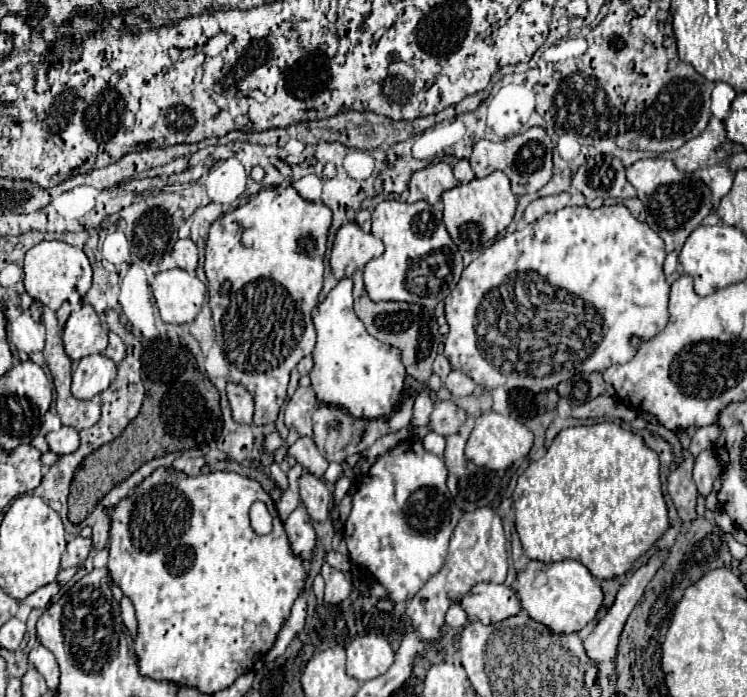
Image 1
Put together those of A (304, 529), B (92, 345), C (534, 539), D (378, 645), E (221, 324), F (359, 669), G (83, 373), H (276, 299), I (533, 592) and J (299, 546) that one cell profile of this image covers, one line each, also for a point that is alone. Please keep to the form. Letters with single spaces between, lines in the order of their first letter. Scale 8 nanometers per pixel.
A J
B
C
D F
E H
G
I

